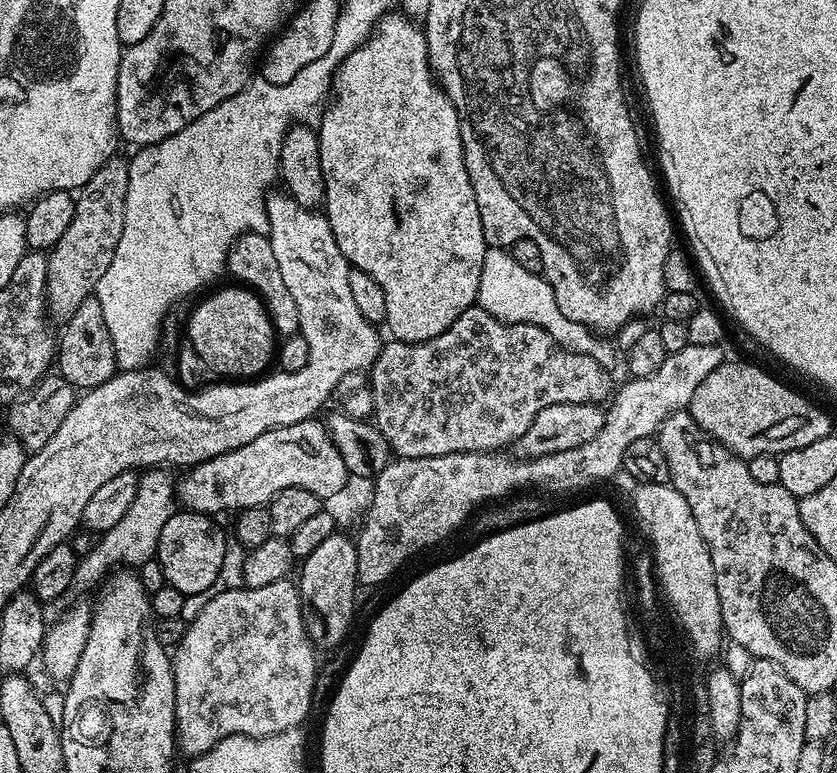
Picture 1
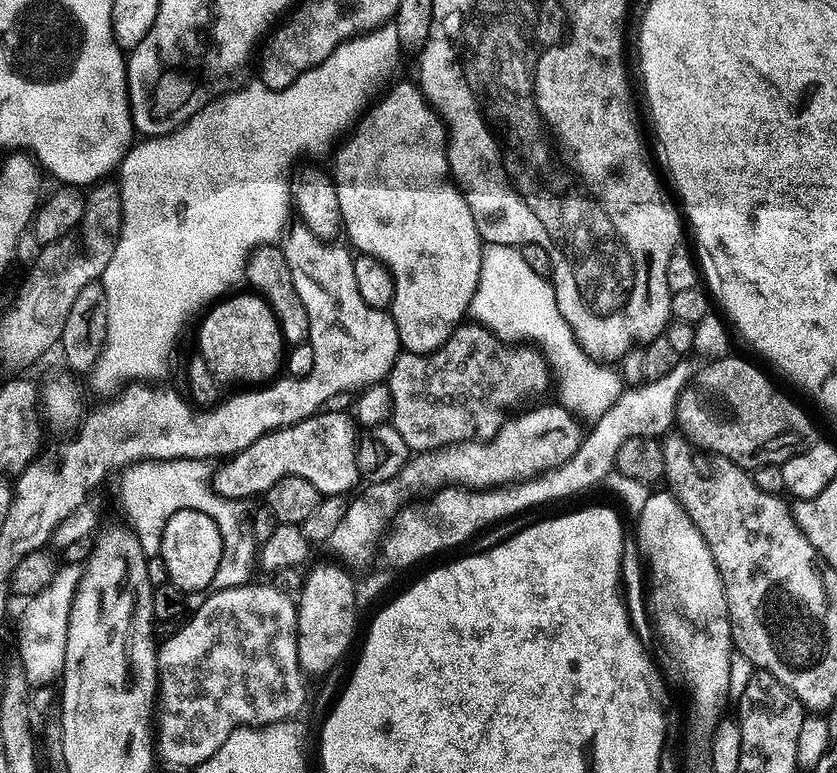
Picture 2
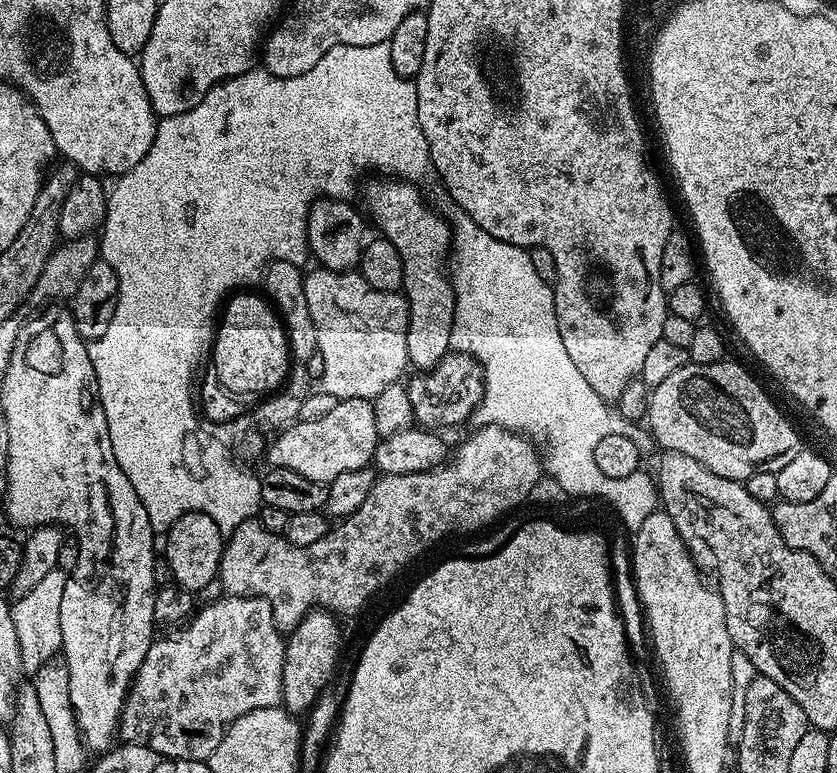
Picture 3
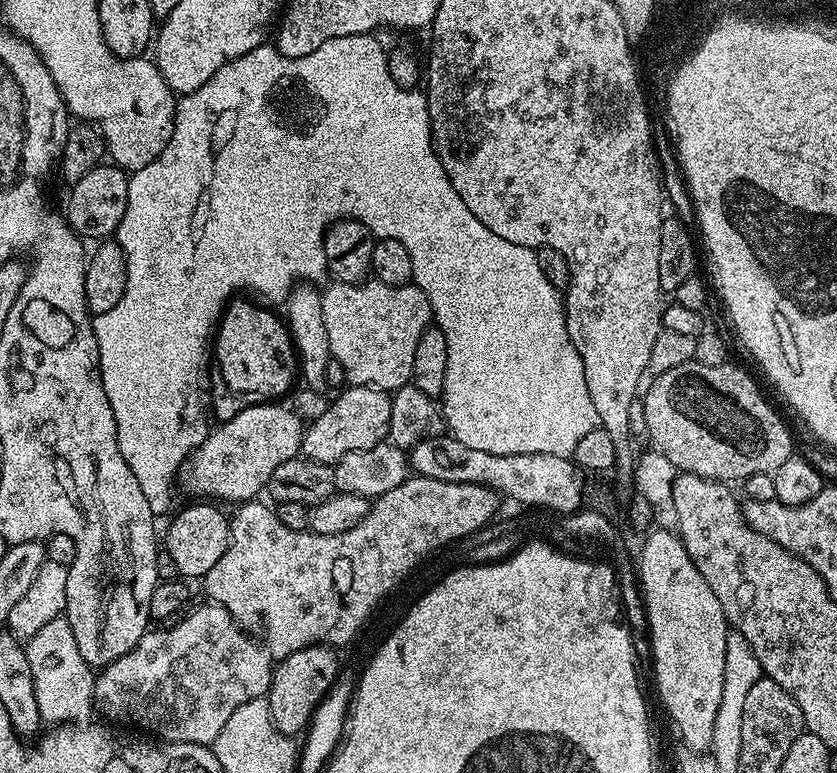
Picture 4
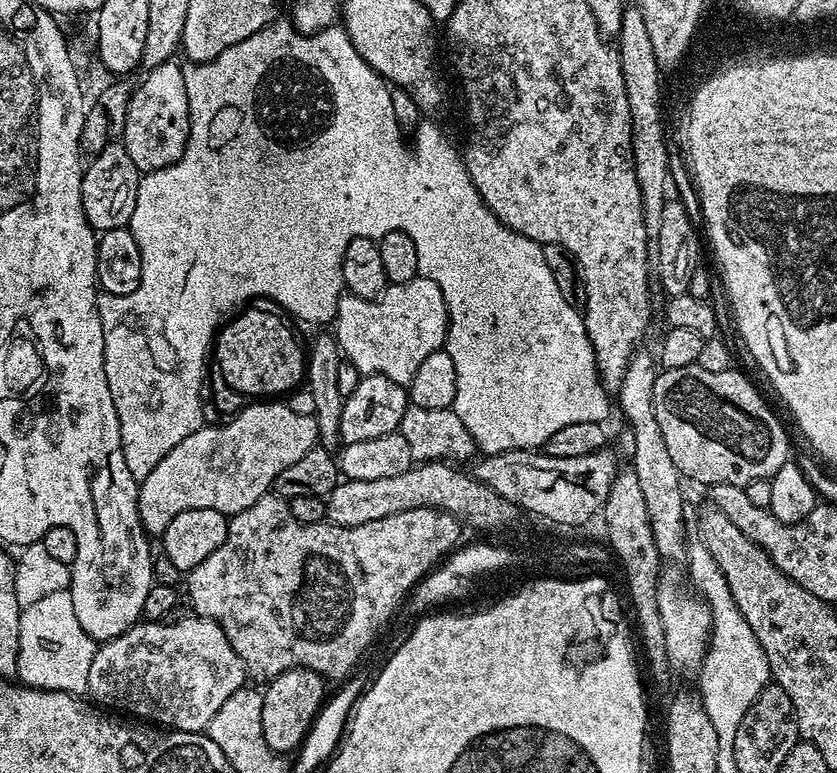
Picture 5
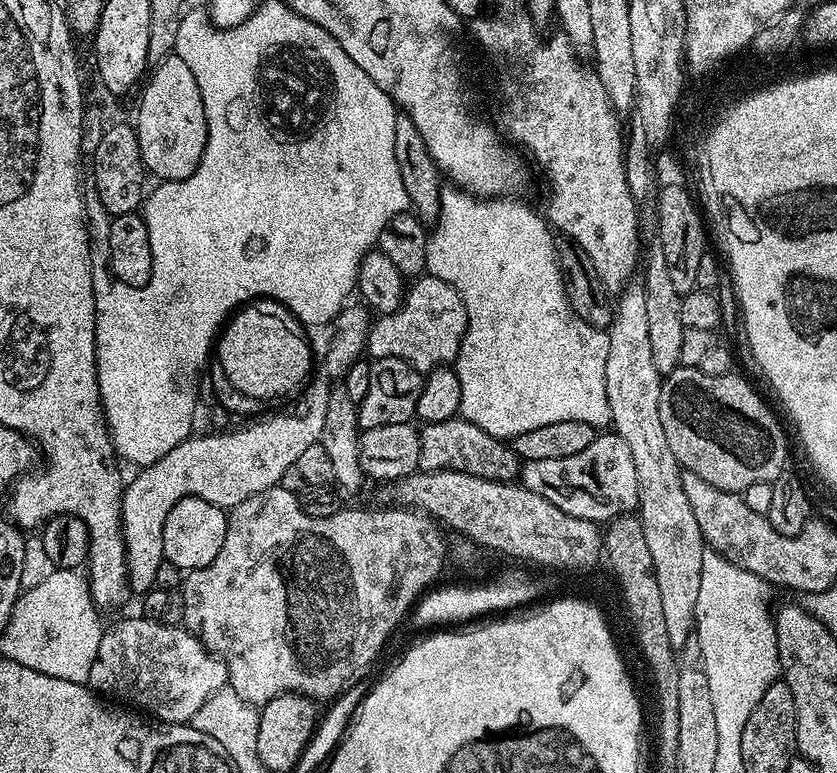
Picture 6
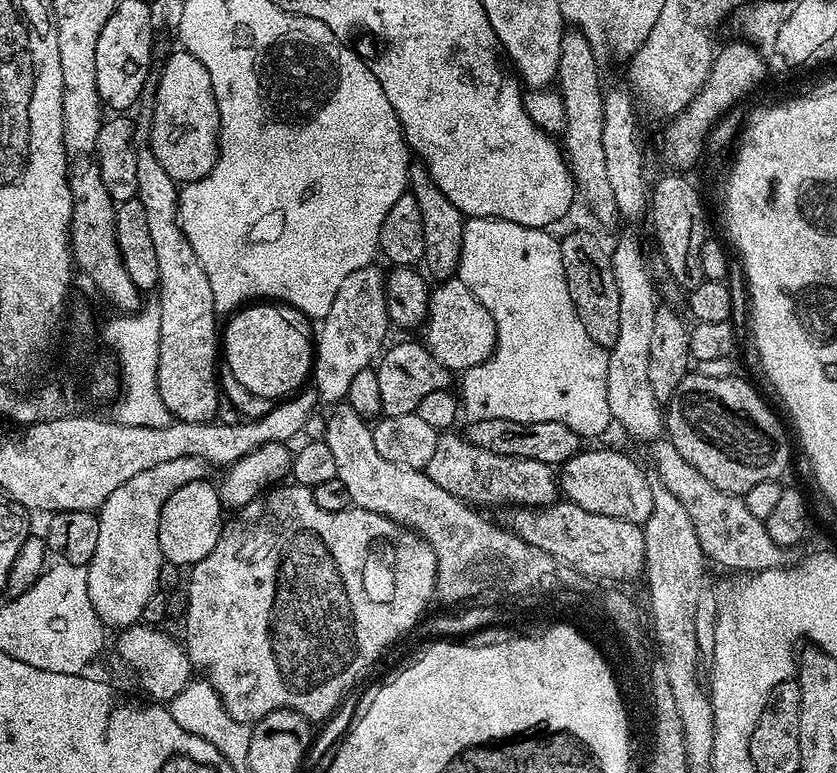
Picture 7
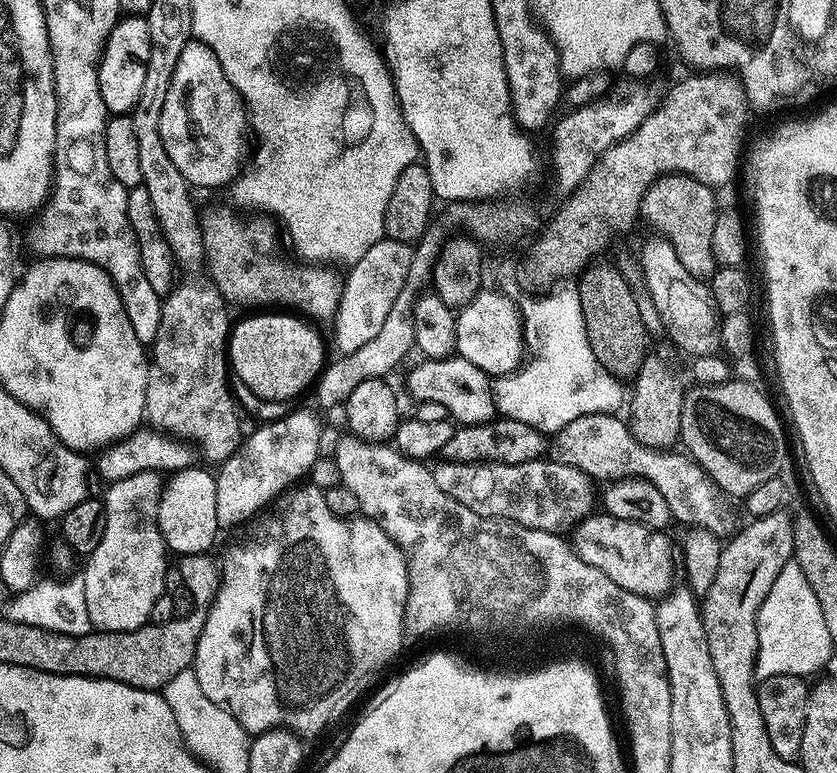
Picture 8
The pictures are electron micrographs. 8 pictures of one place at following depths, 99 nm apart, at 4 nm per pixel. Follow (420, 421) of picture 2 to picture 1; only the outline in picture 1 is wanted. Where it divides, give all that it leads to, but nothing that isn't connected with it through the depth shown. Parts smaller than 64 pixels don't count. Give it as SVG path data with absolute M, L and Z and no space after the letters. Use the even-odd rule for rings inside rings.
M473 306L466 309L438 338L430 338L421 344L411 344L401 340L389 339L381 347L380 353L376 356L376 361L372 363L370 369L370 395L374 398L374 410L372 416L376 429L383 434L388 443L389 449L400 458L430 458L431 456L441 456L442 454L454 454L455 452L494 452L507 449L507 444L515 445L530 430L530 422L546 410L546 406L555 404L599 404L613 395L614 384L608 377L609 369L605 365L598 363L593 356L587 352L571 352L570 349L561 346L541 324L507 324L504 320L494 318L485 308Z

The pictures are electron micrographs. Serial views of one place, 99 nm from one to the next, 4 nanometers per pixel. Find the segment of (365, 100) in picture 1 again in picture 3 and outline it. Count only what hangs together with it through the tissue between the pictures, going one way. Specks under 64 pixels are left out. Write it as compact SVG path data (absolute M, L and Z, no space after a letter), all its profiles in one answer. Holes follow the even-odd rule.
M376 178L368 188L368 212L374 223L380 227L379 235L388 240L398 250L404 267L404 286L402 295L408 302L408 329L406 330L406 354L409 365L416 370L427 370L438 366L442 358L448 355L452 343L450 334L454 326L456 295L452 281L446 271L446 261L452 246L452 229L443 215L439 216L432 208L424 205L424 196L415 183L399 178Z

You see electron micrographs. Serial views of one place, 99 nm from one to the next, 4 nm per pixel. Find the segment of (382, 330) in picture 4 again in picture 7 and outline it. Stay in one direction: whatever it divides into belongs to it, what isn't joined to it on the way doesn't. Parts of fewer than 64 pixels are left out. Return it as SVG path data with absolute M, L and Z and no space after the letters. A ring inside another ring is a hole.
M458 278L441 280L431 289L427 328L426 347L453 374L463 374L478 366L496 349L496 326L490 310Z

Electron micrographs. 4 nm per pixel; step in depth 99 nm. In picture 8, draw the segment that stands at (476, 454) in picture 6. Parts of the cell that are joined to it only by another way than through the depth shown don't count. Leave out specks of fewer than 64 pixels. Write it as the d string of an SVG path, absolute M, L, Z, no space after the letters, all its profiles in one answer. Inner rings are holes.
M541 458L522 462L521 464L491 464L490 462L454 462L441 459L431 465L432 477L436 485L454 502L462 502L466 510L474 510L474 514L488 516L492 520L511 520L514 524L521 524L534 530L546 530L559 533L562 529L571 529L585 516L593 515L592 503L597 503L598 496L592 493L594 481L582 470L574 466L566 466L562 462L551 458Z

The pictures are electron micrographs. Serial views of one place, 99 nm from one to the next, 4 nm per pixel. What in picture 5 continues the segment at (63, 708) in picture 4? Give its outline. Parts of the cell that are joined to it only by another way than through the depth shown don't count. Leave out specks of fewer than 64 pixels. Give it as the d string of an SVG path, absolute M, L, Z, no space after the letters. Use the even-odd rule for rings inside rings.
M71 591L46 594L20 613L18 626L18 680L29 688L68 692L72 696L87 693L90 662L94 662L97 641L82 630L74 614Z

